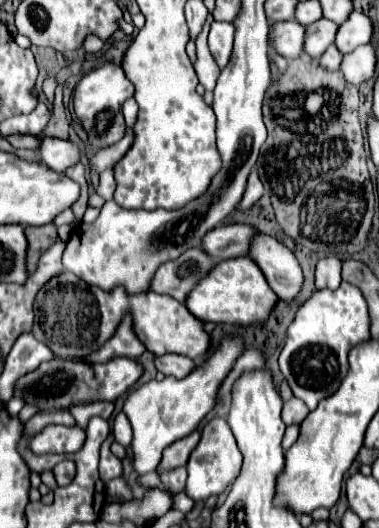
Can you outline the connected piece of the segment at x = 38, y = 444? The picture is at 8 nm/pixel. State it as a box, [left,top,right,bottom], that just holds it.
[27,426,85,454]

